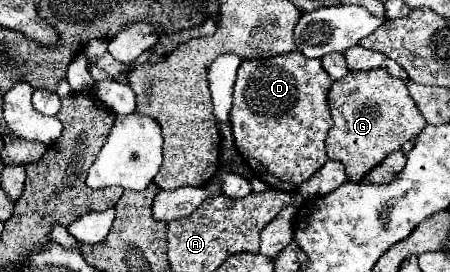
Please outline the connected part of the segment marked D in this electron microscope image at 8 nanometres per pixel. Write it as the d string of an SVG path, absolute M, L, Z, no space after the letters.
M284 53L266 61L242 61L234 85L234 105L230 109L230 123L238 153L252 169L254 177L278 191L296 191L300 183L310 179L326 161L326 133L332 125L328 113L326 93L332 79L322 69L320 59L308 59L302 53Z

